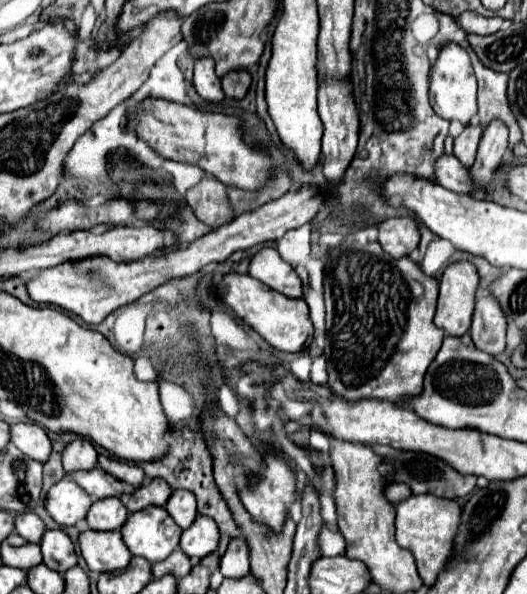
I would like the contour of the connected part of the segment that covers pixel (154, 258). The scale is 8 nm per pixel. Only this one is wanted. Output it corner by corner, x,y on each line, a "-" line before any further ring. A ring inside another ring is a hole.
305,185
303,189
299,189
295,193
285,193
283,197
269,201
255,211
243,213
243,215
235,217
231,223
221,225
221,227
213,229
211,233
195,239
187,247
179,247
165,255
151,255
151,257
127,261
127,263
125,261
115,263
113,259
103,257
103,255
65,261
57,267
45,269
39,275
35,275
33,279
29,279
27,293
33,303
59,305
61,309
79,315
85,323
97,325
109,313
113,313
119,307
125,307
129,303
135,303
141,295
153,291
155,287
159,287
161,283
165,283
169,279
193,275
209,263
225,261
235,251
251,249
265,241
275,241
275,239
283,237
287,231
309,223
315,217
315,213
319,211
321,203
323,203
323,195
319,195
319,191
315,187

